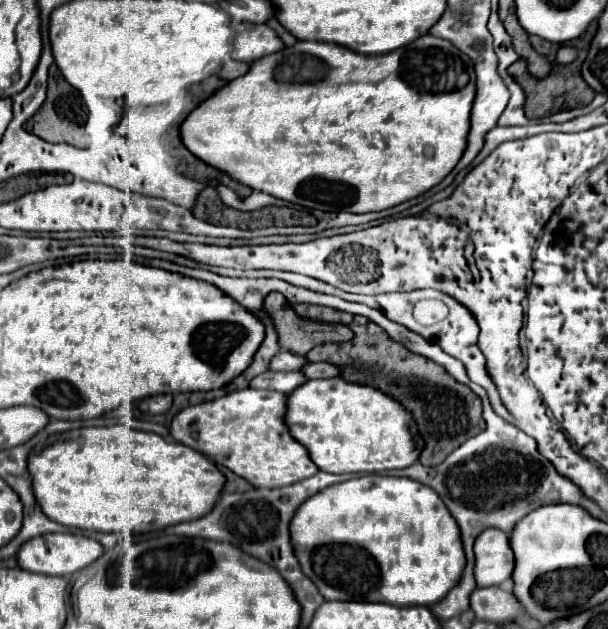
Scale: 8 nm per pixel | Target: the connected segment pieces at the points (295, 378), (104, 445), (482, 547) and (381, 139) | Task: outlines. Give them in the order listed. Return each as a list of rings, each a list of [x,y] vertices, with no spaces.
[[[269,370],[267,374],[259,374],[257,378],[253,378],[251,388],[269,388],[269,390],[291,394],[305,380],[307,378],[301,372],[273,372],[273,370]]]
[[[115,424],[115,426],[105,426],[105,428],[79,428],[79,430],[69,430],[63,434],[55,434],[49,438],[49,442],[43,448],[35,448],[29,456],[29,472],[33,476],[33,492],[37,502],[41,504],[41,510],[55,522],[61,522],[65,526],[75,526],[83,530],[95,530],[95,532],[151,532],[153,530],[163,530],[167,526],[173,526],[177,522],[187,522],[193,518],[201,518],[201,514],[207,514],[213,510],[213,502],[221,498],[221,492],[225,488],[225,476],[219,472],[219,468],[205,458],[205,454],[179,444],[179,442],[169,442],[159,434],[153,432],[141,432],[141,430],[131,430],[125,424]]]
[[[485,530],[475,540],[475,578],[477,586],[499,586],[511,578],[515,554],[503,530]]]
[[[425,34],[417,38],[415,42],[399,50],[393,50],[385,56],[361,56],[337,44],[299,40],[295,46],[287,46],[275,54],[259,58],[257,62],[251,64],[245,76],[231,80],[227,86],[223,86],[211,98],[207,98],[199,108],[195,108],[185,118],[185,122],[181,124],[181,136],[183,136],[185,146],[197,158],[227,172],[231,178],[239,180],[241,184],[253,190],[271,194],[275,198],[281,198],[281,200],[287,200],[311,210],[325,210],[325,212],[345,210],[345,212],[355,212],[355,214],[381,212],[405,200],[417,198],[419,194],[437,186],[455,168],[461,154],[465,152],[465,138],[469,136],[469,114],[471,114],[475,94],[477,94],[477,76],[473,70],[473,62],[461,50],[457,50],[449,40],[435,38],[431,34]]]

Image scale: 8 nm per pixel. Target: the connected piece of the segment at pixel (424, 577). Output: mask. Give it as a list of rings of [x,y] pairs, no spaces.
[[[359,476],[305,500],[291,520],[295,556],[325,600],[431,606],[463,576],[465,550],[457,522],[437,492],[399,476]]]

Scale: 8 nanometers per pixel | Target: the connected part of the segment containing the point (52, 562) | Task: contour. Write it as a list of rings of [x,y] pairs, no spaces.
[[[43,534],[43,536],[33,538],[31,542],[25,542],[25,546],[21,546],[21,550],[17,554],[17,560],[23,570],[69,578],[77,570],[93,564],[97,558],[101,558],[101,554],[103,554],[103,546],[97,540],[91,540],[87,536],[81,536],[81,534]]]

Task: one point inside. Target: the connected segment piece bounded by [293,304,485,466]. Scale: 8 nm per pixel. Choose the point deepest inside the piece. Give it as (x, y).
(447, 413)

